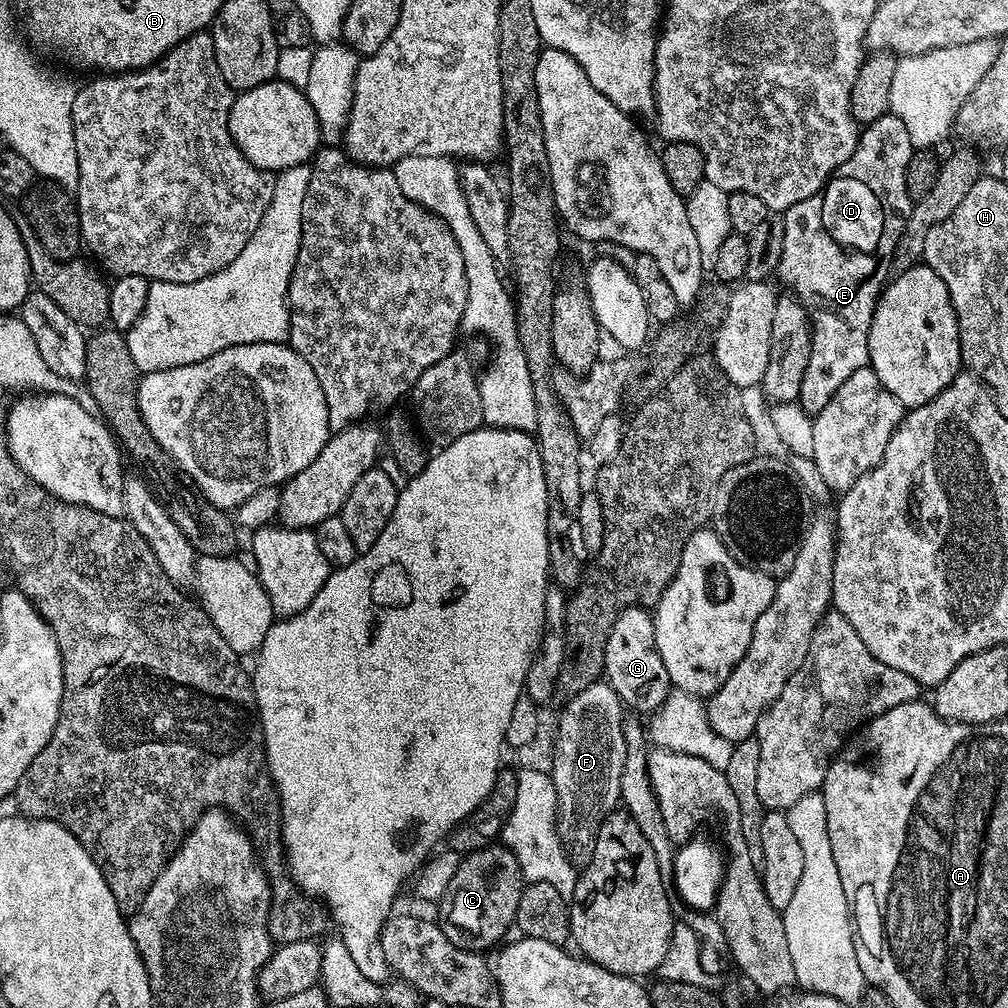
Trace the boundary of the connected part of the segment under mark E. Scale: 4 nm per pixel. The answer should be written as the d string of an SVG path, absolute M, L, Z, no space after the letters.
M889 114L866 125L860 133L854 154L842 162L844 170L856 174L856 182L860 180L860 184L872 192L880 210L880 234L876 244L868 250L846 244L830 232L824 222L826 194L822 190L782 213L784 237L776 276L808 311L808 321L812 324L810 362L806 362L798 401L803 412L821 412L838 386L842 386L854 370L869 367L870 322L882 285L890 272L892 255L896 253L896 245L900 243L914 203L906 190L906 166L913 151L910 134L902 118Z

